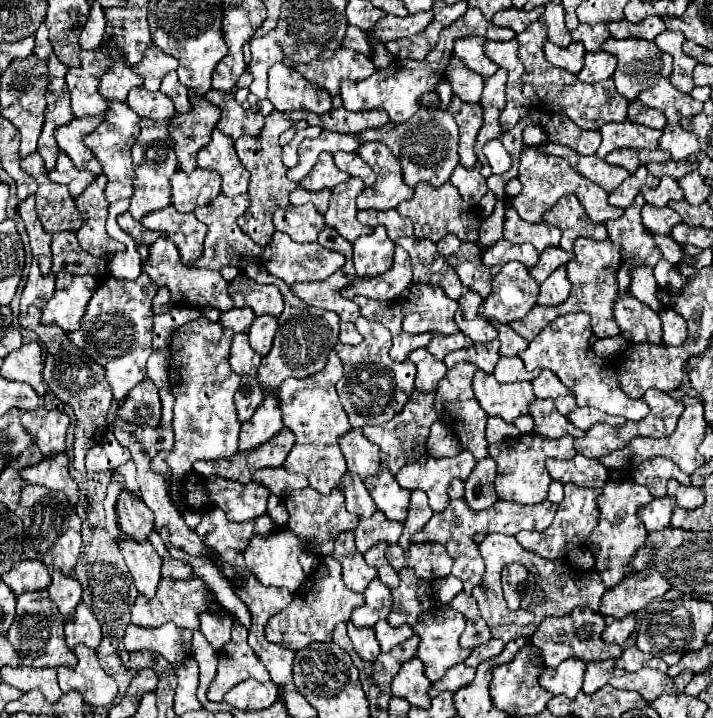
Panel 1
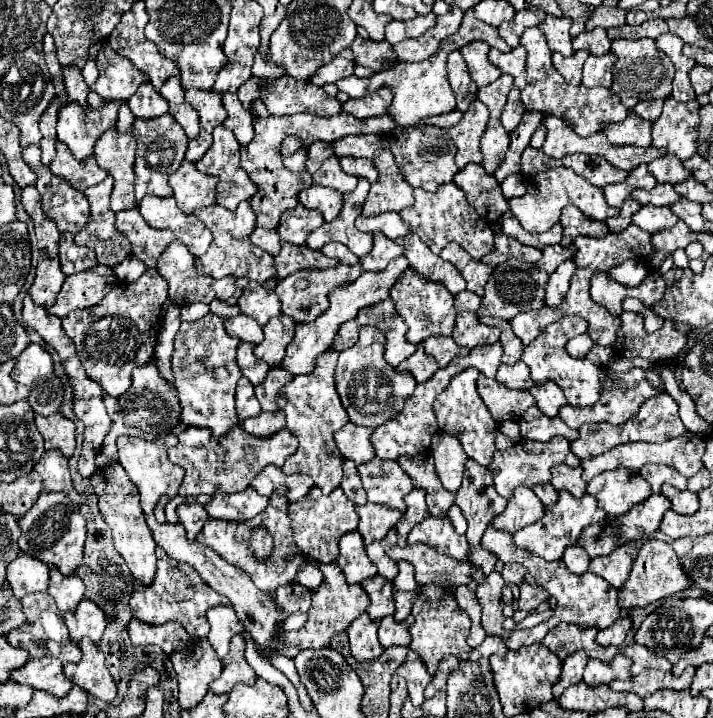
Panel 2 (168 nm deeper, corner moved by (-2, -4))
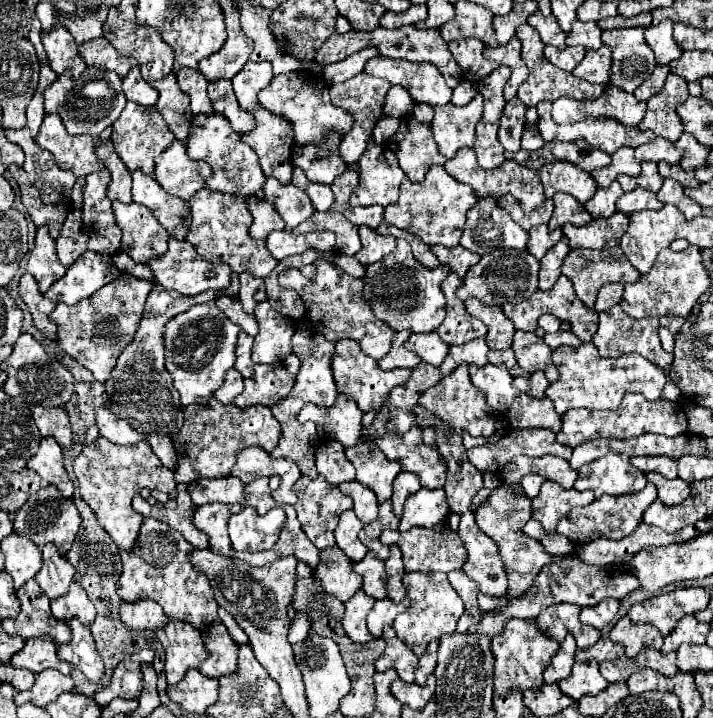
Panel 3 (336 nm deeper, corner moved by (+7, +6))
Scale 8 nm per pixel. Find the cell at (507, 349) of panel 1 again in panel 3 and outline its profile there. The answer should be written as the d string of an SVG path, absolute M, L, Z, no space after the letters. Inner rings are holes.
M468 297L466 311L472 317L478 317L480 321L486 323L486 327L488 327L486 343L490 349L510 349L512 347L512 337L514 337L516 329L512 325L512 321L508 321L508 317L504 317L502 307L484 305L482 301Z

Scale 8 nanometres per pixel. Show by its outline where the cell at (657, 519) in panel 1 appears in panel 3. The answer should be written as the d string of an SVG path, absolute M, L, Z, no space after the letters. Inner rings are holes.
M648 483L636 495L622 495L622 497L604 495L600 499L594 499L586 507L572 509L564 519L560 519L560 525L556 527L556 531L560 535L566 535L574 545L584 545L588 541L594 541L594 539L600 539L600 537L606 537L606 539L622 539L622 537L630 535L640 525L642 513L646 511L646 507L652 501L656 501L656 487L652 483Z

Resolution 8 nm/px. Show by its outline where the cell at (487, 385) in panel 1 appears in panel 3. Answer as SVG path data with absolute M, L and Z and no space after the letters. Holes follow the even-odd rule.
M486 363L484 367L470 367L472 383L486 393L486 401L494 411L504 413L508 405L518 395L518 389L512 385L512 375L504 365Z

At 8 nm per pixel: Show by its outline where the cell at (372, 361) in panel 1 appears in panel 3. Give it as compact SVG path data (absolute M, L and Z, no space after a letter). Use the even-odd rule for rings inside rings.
M342 339L336 343L336 353L332 357L332 371L334 371L338 393L344 393L350 399L354 399L364 413L366 411L378 411L384 405L384 401L388 399L388 393L394 387L404 385L408 381L408 377L412 375L412 369L382 371L378 367L378 361L364 355L360 345L356 345L356 341L350 341L350 339Z

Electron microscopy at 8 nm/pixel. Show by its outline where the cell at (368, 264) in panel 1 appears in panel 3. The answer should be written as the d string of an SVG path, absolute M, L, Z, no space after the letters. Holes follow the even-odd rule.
M360 227L358 233L360 233L362 249L354 257L362 265L372 265L372 263L380 261L382 257L386 257L396 247L396 239L394 237L382 237L382 235L378 235L376 231L372 231L368 227Z

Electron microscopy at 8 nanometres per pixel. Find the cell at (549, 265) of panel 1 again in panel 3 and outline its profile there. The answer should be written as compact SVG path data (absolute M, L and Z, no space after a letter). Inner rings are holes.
M538 225L538 227L532 227L528 231L528 253L532 253L536 259L542 259L546 255L546 251L556 245L560 239L562 239L562 229L554 229L554 231L548 231L548 225Z

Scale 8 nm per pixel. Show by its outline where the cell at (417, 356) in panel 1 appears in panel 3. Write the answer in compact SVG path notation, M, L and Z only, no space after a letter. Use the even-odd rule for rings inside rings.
M408 331L394 335L390 351L378 361L380 369L384 369L384 371L396 369L396 367L410 367L412 369L420 363L420 357L416 357L416 353L410 353L408 349L404 349L404 341L408 339L408 335L410 335Z

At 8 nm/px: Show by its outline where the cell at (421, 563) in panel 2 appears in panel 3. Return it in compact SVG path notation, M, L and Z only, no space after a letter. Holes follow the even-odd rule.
M442 521L440 525L434 525L432 529L424 529L424 527L412 527L408 531L384 529L380 539L382 539L384 545L398 545L400 547L406 571L418 571L418 573L442 571L442 573L450 573L454 569L462 569L462 565L466 561L464 543L460 541L458 533L450 529L448 521Z

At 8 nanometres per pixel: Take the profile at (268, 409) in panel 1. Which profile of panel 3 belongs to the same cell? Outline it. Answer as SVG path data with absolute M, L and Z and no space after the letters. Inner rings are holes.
M282 363L272 365L256 365L254 375L250 379L244 379L244 391L240 397L236 397L238 407L250 407L250 405L266 405L274 407L288 391L292 389L296 377L286 371Z

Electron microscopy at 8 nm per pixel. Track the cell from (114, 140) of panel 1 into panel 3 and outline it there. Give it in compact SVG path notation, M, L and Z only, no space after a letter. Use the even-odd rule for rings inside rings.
M108 141L106 145L96 149L98 159L104 163L104 167L112 173L112 181L108 187L108 197L110 201L120 201L120 203L132 203L132 177L128 173L128 167L124 165L124 161L120 161L120 157L114 151L112 141Z

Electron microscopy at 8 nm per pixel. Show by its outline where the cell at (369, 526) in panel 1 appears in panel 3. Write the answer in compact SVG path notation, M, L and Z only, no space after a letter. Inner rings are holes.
M348 481L344 485L338 487L344 495L352 497L354 501L354 513L362 523L372 523L378 515L378 499L376 493L372 493L368 487L356 483L356 481Z

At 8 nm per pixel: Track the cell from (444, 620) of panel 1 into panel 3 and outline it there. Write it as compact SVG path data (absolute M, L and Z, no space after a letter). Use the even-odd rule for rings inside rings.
M406 573L402 583L410 597L410 607L406 609L406 613L396 617L392 627L398 633L398 637L420 657L426 651L426 645L430 641L440 639L444 633L456 631L456 623L458 623L460 615L464 613L464 603L460 599L460 595L452 589L452 585L444 573L432 573L432 575Z

